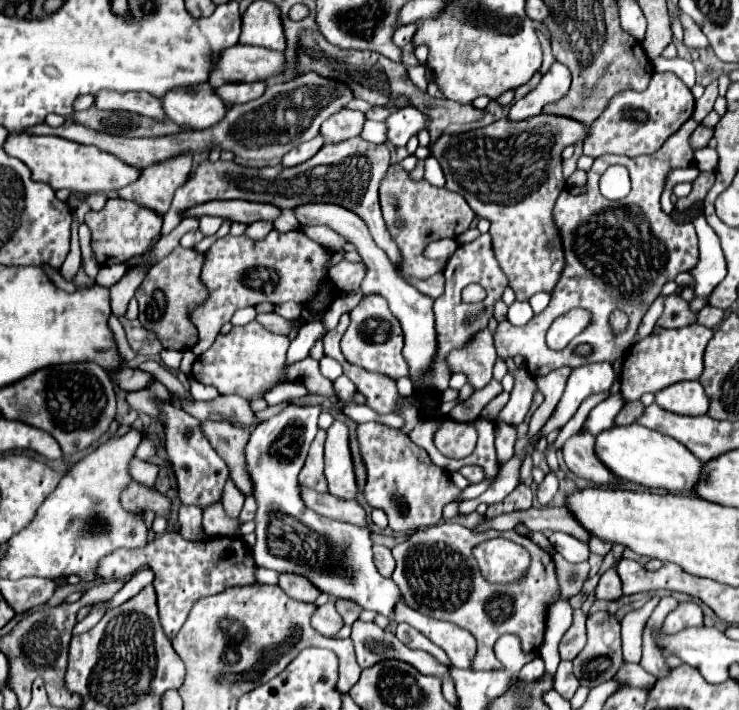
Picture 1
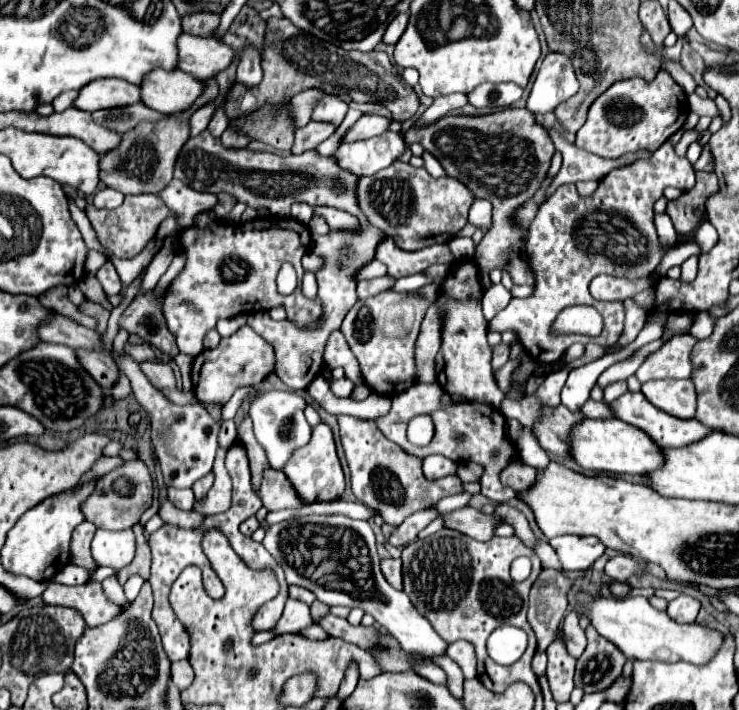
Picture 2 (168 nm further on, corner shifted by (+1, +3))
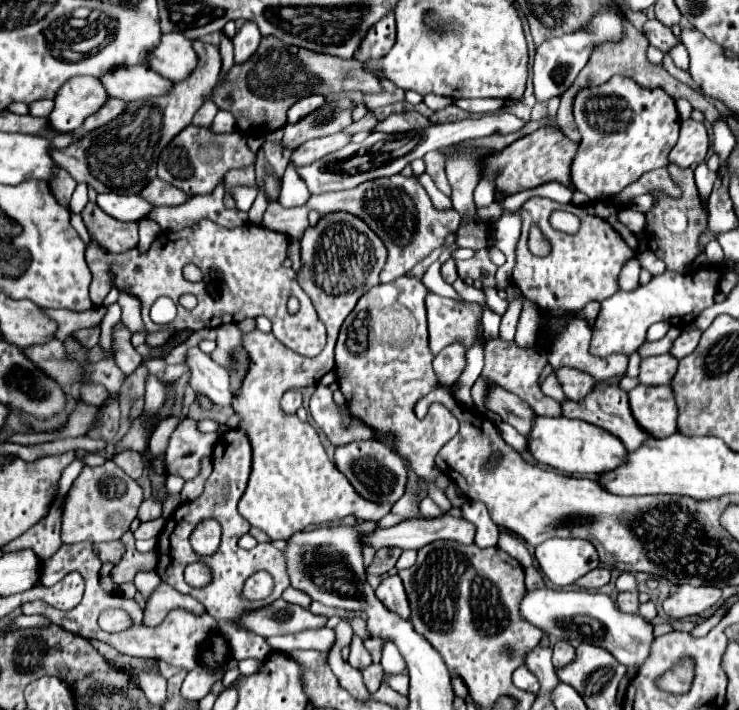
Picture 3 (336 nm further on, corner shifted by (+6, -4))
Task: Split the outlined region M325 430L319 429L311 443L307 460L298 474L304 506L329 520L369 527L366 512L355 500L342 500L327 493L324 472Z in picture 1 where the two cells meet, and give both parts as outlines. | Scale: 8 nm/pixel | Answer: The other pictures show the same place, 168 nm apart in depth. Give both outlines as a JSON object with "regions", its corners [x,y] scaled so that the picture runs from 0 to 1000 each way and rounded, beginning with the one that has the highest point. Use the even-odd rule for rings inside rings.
{"regions":[[[[432,604],[425,621],[421,624],[415,648],[409,663],[403,668],[405,683],[442,694],[442,679],[438,665],[438,623],[440,606]]],[[[405,683],[411,713],[445,732],[468,735],[486,742],[499,742],[495,721],[480,704],[463,704],[447,694],[434,694]]]]}

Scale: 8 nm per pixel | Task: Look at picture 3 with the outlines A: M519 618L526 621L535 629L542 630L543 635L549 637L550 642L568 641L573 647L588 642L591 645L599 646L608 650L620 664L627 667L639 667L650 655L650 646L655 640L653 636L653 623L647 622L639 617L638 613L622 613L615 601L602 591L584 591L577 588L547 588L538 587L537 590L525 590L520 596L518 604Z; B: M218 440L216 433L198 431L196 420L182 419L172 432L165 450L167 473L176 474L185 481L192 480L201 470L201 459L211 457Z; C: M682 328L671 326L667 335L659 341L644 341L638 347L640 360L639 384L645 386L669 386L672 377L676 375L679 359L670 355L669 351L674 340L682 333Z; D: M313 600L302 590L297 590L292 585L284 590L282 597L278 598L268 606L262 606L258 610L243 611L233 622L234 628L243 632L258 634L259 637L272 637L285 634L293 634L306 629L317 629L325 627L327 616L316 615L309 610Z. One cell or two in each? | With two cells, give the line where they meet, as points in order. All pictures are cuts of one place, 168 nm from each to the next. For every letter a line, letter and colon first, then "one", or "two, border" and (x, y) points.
A: one
B: one
C: two, border (668, 353), (648, 355), (641, 358)
D: two, border (281, 597), (288, 602), (308, 608)

